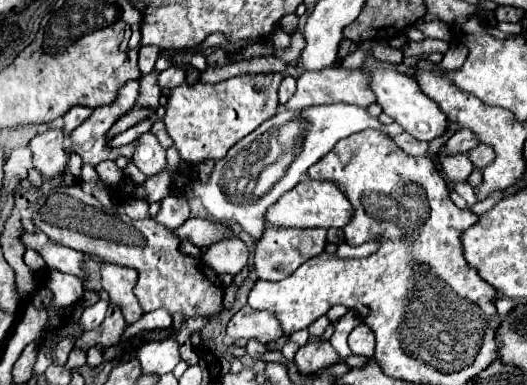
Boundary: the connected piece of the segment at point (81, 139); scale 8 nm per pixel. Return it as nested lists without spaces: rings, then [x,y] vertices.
[[[133,80],[133,82],[127,82],[125,84],[125,88],[121,88],[121,92],[119,92],[119,96],[117,96],[117,100],[115,100],[115,104],[111,104],[111,106],[101,106],[101,108],[95,108],[93,110],[93,114],[79,126],[79,128],[75,128],[71,134],[69,134],[69,140],[71,140],[71,146],[69,146],[69,154],[77,154],[77,156],[81,156],[83,158],[83,162],[85,164],[91,164],[91,166],[97,166],[99,162],[103,162],[103,160],[117,160],[119,156],[125,156],[125,158],[131,158],[133,156],[133,142],[131,144],[127,144],[127,146],[119,146],[119,148],[111,148],[109,146],[109,140],[107,140],[107,132],[109,132],[109,128],[123,116],[123,114],[127,114],[133,106],[135,106],[135,102],[137,102],[137,96],[139,96],[139,82],[137,80]]]

